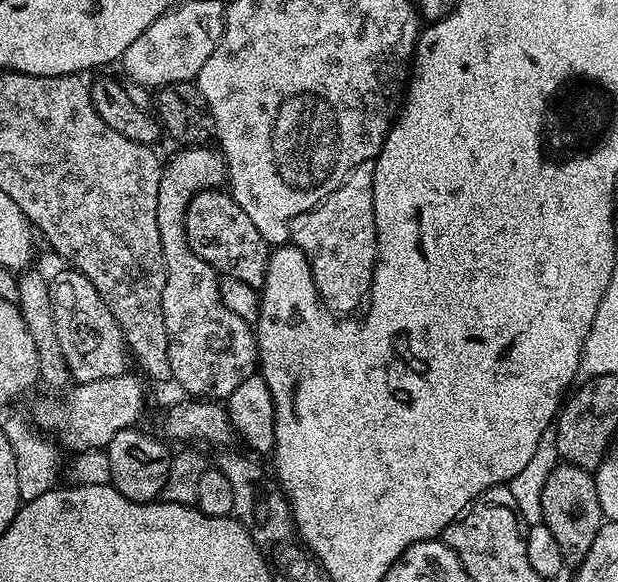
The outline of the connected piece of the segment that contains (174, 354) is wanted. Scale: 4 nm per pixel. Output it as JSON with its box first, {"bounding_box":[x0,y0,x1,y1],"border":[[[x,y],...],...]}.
{"bounding_box":[157,145,259,401],"border":[[[187,145],[162,164],[161,185],[157,185],[157,233],[161,233],[161,249],[165,257],[165,293],[161,293],[161,309],[169,337],[170,378],[184,387],[188,396],[196,399],[225,401],[245,381],[256,374],[259,347],[255,343],[252,324],[233,313],[222,303],[220,276],[193,249],[187,240],[187,206],[198,191],[215,189],[227,179],[227,161],[223,152],[211,145]]]}

